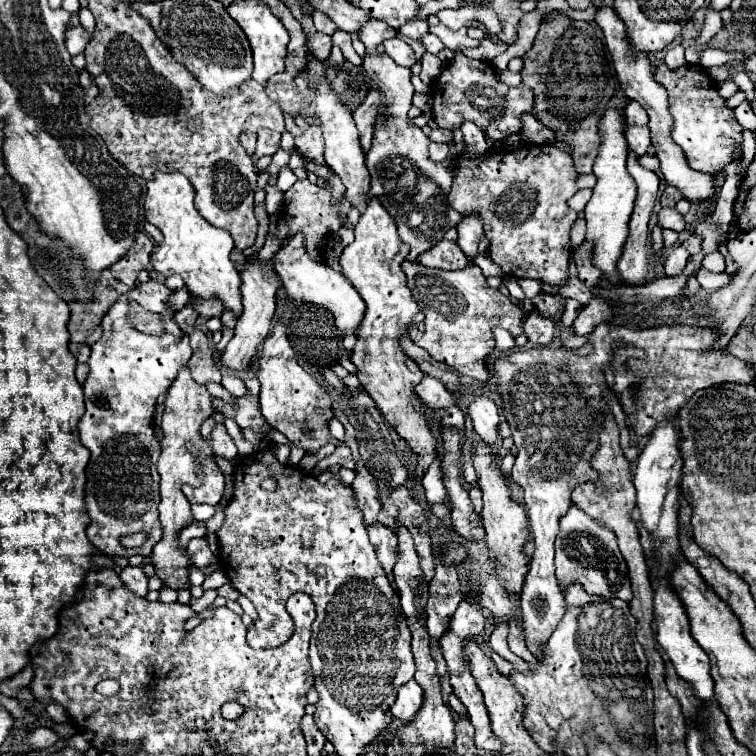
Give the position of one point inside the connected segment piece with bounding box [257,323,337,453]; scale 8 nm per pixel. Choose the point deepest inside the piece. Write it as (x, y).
(292, 402)

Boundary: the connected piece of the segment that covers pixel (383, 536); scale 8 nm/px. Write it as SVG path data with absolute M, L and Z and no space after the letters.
M375 523L373 527L369 527L369 537L371 537L371 545L375 547L375 553L385 569L385 573L389 575L389 579L393 581L393 567L395 567L395 557L397 557L397 535L383 527L381 523Z

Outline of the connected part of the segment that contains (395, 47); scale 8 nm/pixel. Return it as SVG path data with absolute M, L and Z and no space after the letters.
M393 37L393 39L387 39L383 43L383 47L385 47L385 53L389 53L397 65L411 67L415 63L415 53L413 53L413 49L405 41Z

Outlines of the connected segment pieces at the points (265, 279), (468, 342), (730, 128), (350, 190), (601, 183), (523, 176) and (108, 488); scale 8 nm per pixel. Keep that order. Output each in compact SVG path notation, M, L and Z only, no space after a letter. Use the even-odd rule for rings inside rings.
M247 261L245 269L241 271L241 293L243 293L243 315L237 319L235 325L235 335L233 339L227 343L223 355L221 355L221 365L233 371L245 371L249 369L249 365L253 363L259 345L265 341L269 327L271 327L271 319L275 315L275 295L277 289L281 287L281 279L277 275L277 271L273 269L273 265L269 263L259 263L259 261Z
M405 261L403 271L413 297L425 313L425 331L409 331L413 343L423 347L433 359L451 365L461 375L477 379L479 383L489 383L491 373L487 367L487 357L495 347L491 329L503 327L513 337L521 335L525 317L523 309L519 305L511 305L509 297L501 295L499 289L489 287L485 275L473 263L463 271L439 271Z
M661 63L655 73L653 73L655 81L657 83L663 83L663 87L667 89L669 93L669 111L671 115L675 117L675 127L671 131L671 137L677 141L679 147L685 149L685 155L687 155L687 161L691 167L695 167L697 171L703 171L703 173L715 173L715 171L721 171L725 169L729 163L733 163L735 159L741 159L741 145L743 145L743 127L735 121L735 115L733 115L733 109L729 109L725 105L727 99L723 99L719 95L719 85L717 81L707 73L705 67L701 65L681 65L677 69L669 69L665 63Z
M309 57L309 63L303 69L303 73L297 75L295 85L297 85L299 93L301 93L301 97L315 109L315 113L319 117L319 123L321 123L321 129L323 129L323 137L325 137L325 161L327 161L327 165L345 183L347 201L353 207L357 207L359 213L363 213L365 207L367 207L367 199L369 199L367 193L371 189L371 175L369 175L367 165L365 165L365 151L363 151L363 147L359 143L359 133L357 133L357 127L355 127L355 121L353 121L349 109L339 99L335 99L335 93L329 87L329 81L325 77L325 69L327 69L325 61Z
M609 109L605 117L599 121L601 147L593 165L593 173L597 177L597 185L593 187L593 195L585 207L587 219L587 241L593 241L593 263L603 271L603 275L617 283L617 261L621 257L627 233L629 233L629 217L633 211L633 201L637 193L637 185L633 177L629 177L625 161L627 161L627 141L623 135L623 119L615 109Z
M529 145L517 151L489 151L483 157L471 159L465 153L457 157L457 177L453 181L449 201L455 211L461 215L469 215L471 211L479 211L479 217L485 223L485 237L489 239L489 257L503 269L509 277L529 277L543 281L553 287L563 287L569 281L569 229L577 219L577 213L567 205L567 201L577 193L577 171L573 167L571 155L561 149L553 149L547 145Z
M139 283L121 295L105 313L101 323L103 337L91 345L91 373L83 385L87 411L79 421L81 443L91 451L85 487L85 503L91 517L87 537L101 553L111 557L151 555L163 535L157 511L159 473L155 469L161 445L155 445L153 411L157 397L167 393L179 371L191 359L189 337L173 321L175 311L167 303L169 295L171 291L163 283ZM131 301L137 301L163 319L165 329L161 335L145 335L131 327L127 319ZM133 533L143 533L145 543L135 549L123 547L119 539Z

